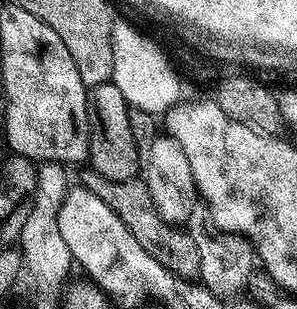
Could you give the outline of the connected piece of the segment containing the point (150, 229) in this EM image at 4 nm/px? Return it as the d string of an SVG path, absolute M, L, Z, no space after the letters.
M85 169L81 173L78 183L79 186L90 189L90 193L94 193L94 197L102 197L102 201L106 201L106 205L110 205L110 209L114 209L114 213L118 213L118 217L126 225L126 229L130 229L130 233L134 233L138 245L142 245L142 249L146 249L146 253L150 253L150 257L154 257L154 261L158 261L181 279L195 280L199 276L198 245L194 245L194 237L183 226L168 223L157 213L143 178L107 179L96 171Z

